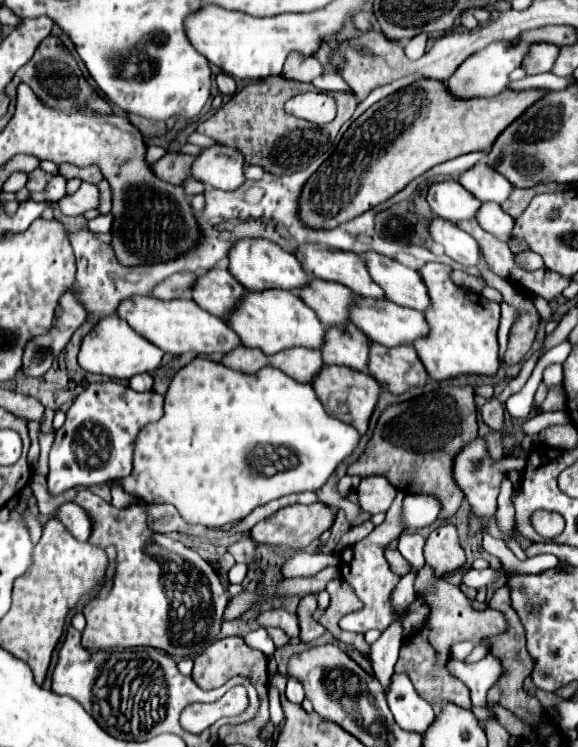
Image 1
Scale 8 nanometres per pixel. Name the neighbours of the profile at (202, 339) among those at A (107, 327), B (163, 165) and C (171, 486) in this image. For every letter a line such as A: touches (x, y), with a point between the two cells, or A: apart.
A: touches (139, 332)
B: apart
C: touches (205, 356)

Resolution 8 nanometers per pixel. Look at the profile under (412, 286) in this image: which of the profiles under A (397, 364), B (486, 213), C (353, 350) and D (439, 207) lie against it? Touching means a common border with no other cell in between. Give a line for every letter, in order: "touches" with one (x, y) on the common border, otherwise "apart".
A: apart
B: apart
C: apart
D: apart

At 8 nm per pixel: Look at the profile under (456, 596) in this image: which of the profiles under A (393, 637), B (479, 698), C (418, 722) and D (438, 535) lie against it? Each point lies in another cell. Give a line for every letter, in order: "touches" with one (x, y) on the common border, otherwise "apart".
A: touches (398, 657)
B: touches (460, 680)
C: touches (415, 688)
D: touches (433, 570)

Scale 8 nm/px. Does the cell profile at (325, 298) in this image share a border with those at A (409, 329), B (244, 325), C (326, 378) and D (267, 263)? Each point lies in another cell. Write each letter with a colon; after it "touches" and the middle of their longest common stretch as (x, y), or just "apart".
A: touches (352, 309)
B: touches (311, 309)
C: apart
D: touches (305, 286)

